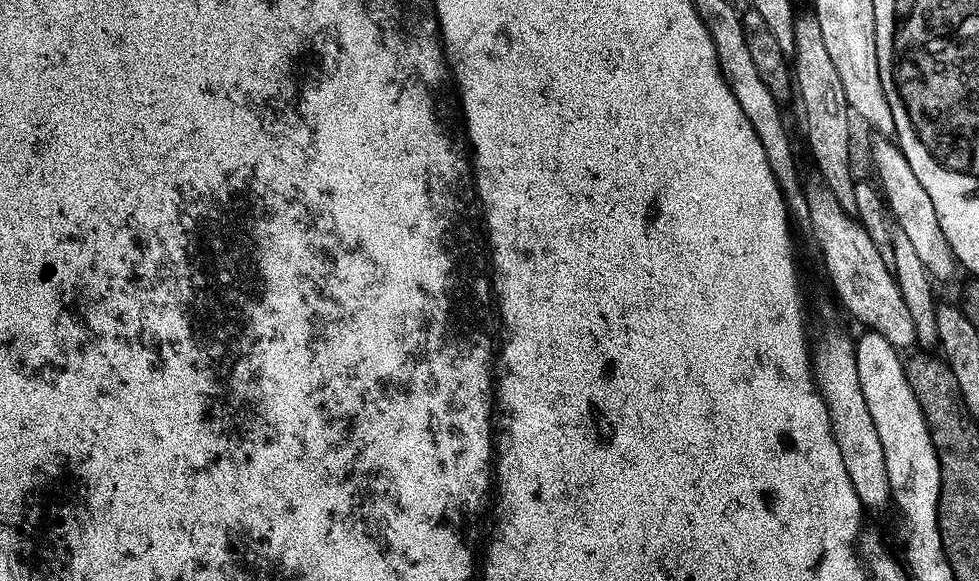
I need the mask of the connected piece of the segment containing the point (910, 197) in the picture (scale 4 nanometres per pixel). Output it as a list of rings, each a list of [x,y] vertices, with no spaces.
[[[888,138],[876,139],[880,140],[872,144],[872,164],[876,167],[876,176],[880,179],[878,188],[895,227],[910,238],[915,253],[921,258],[922,266],[930,277],[936,280],[950,279],[958,269],[958,261],[946,242],[946,234],[942,234],[942,226],[938,226],[938,214],[934,214],[930,194],[922,190],[922,182],[918,182],[914,170],[910,170],[910,162],[906,162],[899,144]]]

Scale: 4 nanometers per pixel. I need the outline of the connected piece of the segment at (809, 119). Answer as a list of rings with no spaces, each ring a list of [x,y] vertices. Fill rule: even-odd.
[[[797,15],[794,26],[794,46],[796,51],[791,53],[790,68],[794,73],[794,88],[798,93],[798,100],[804,103],[804,128],[808,131],[808,152],[816,163],[819,179],[834,194],[838,206],[846,213],[855,213],[854,186],[856,180],[852,176],[852,124],[848,121],[850,109],[846,102],[846,90],[842,90],[842,78],[838,78],[838,69],[826,51],[826,42],[822,42],[822,26],[818,26],[815,15]]]

